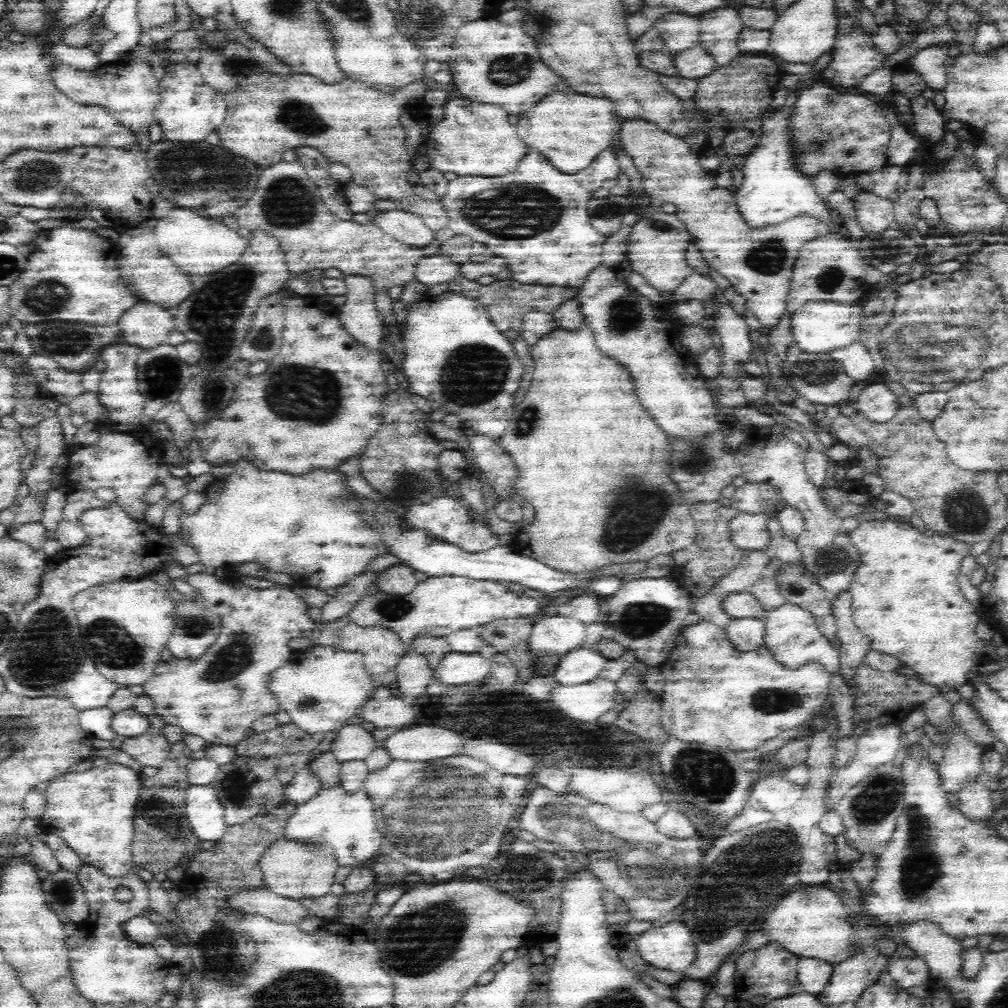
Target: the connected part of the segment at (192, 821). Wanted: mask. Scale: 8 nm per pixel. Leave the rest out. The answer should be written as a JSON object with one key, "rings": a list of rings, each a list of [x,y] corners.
{"rings":[[[190,785],[185,798],[184,815],[200,840],[217,841],[226,832],[223,804],[210,786]]]}

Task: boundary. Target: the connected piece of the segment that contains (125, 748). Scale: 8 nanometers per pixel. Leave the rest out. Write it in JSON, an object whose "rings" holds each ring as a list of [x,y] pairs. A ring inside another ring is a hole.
{"rings":[[[149,731],[140,736],[125,738],[121,745],[122,752],[132,756],[140,766],[160,768],[168,758],[171,744],[164,735]]]}

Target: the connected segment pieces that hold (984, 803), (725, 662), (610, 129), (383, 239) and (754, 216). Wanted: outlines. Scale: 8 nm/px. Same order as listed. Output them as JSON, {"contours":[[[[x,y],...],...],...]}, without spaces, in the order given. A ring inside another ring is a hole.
{"contours":[[[[984,779],[964,782],[957,795],[960,801],[957,808],[968,820],[986,820],[994,810],[990,794],[991,791],[984,785]]],[[[702,620],[697,624],[688,625],[682,629],[678,642],[676,642],[676,646],[674,647],[674,652],[670,653],[670,658],[668,658],[668,660],[662,664],[662,668],[660,668],[660,670],[662,670],[662,676],[664,676],[664,680],[666,680],[664,690],[662,690],[662,694],[660,694],[660,700],[662,700],[662,726],[664,726],[664,730],[668,732],[669,736],[676,736],[676,738],[680,738],[680,740],[684,740],[684,742],[700,742],[700,744],[720,746],[720,748],[728,748],[728,750],[736,752],[755,749],[764,744],[764,742],[780,736],[780,734],[786,732],[786,730],[794,730],[794,728],[798,728],[798,726],[804,724],[804,722],[811,722],[815,719],[814,712],[816,712],[818,708],[826,707],[829,704],[830,684],[833,674],[825,670],[822,664],[816,661],[810,661],[803,665],[804,666],[800,666],[800,668],[796,668],[796,670],[786,668],[776,661],[774,655],[772,655],[766,647],[760,647],[750,652],[736,650],[728,640],[727,631],[710,621]]],[[[554,92],[520,118],[518,136],[528,148],[546,156],[556,170],[564,174],[576,174],[586,168],[602,150],[606,150],[612,136],[619,132],[620,124],[612,114],[613,105],[614,102],[604,97],[590,98],[582,94]]],[[[280,161],[261,169],[252,200],[237,210],[240,227],[261,230],[276,237],[292,276],[304,272],[317,274],[328,268],[339,270],[344,277],[361,274],[371,280],[378,314],[385,322],[394,323],[394,301],[386,294],[392,286],[404,286],[414,280],[416,266],[425,255],[422,249],[394,240],[387,232],[372,223],[360,224],[342,220],[328,210],[318,188],[308,178],[302,165],[296,161]]],[[[769,107],[762,116],[758,116],[757,123],[760,124],[761,141],[746,155],[743,183],[734,193],[737,209],[749,228],[777,226],[798,214],[809,214],[825,224],[833,222],[835,215],[818,197],[813,181],[795,167],[791,118]]]]}

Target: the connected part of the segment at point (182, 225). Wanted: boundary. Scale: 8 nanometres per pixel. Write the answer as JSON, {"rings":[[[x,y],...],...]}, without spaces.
{"rings":[[[172,210],[168,218],[158,218],[154,234],[160,252],[164,252],[172,260],[172,264],[188,276],[204,276],[230,267],[248,248],[248,240],[240,237],[237,231],[224,226],[218,219],[192,214],[192,210]]]}

